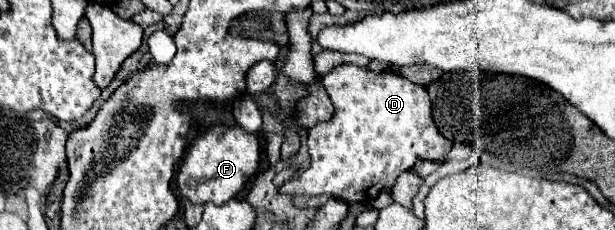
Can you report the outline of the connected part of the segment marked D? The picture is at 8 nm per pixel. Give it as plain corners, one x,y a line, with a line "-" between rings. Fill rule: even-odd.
342,63
336,65
330,73
322,77
322,85
334,105
334,113
328,121
320,121
308,129
308,151
312,157
312,165
300,173
300,177
284,183
280,193
286,195
306,195
316,197
328,193
346,203
356,201
374,201
382,191
390,191
396,183
396,177
408,171
418,161
434,161
444,163
452,149
452,141
448,141
434,125
432,119
432,103
428,91
398,73
370,73
362,67

